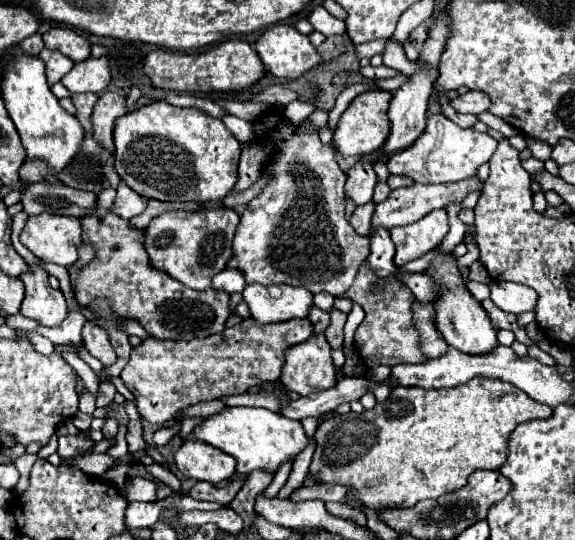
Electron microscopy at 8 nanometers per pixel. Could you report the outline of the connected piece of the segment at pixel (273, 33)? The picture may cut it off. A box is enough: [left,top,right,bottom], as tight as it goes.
[255,24,323,78]

